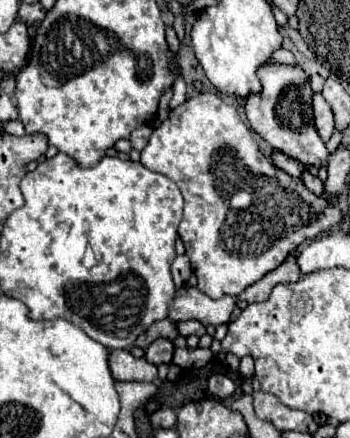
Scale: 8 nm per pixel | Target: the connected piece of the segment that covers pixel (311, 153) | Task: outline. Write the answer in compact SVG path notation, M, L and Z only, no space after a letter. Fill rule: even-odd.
M265 63L257 69L261 79L261 93L251 93L245 99L245 115L255 133L259 133L273 149L297 159L301 165L327 167L329 151L313 129L313 89L309 77L299 65Z

